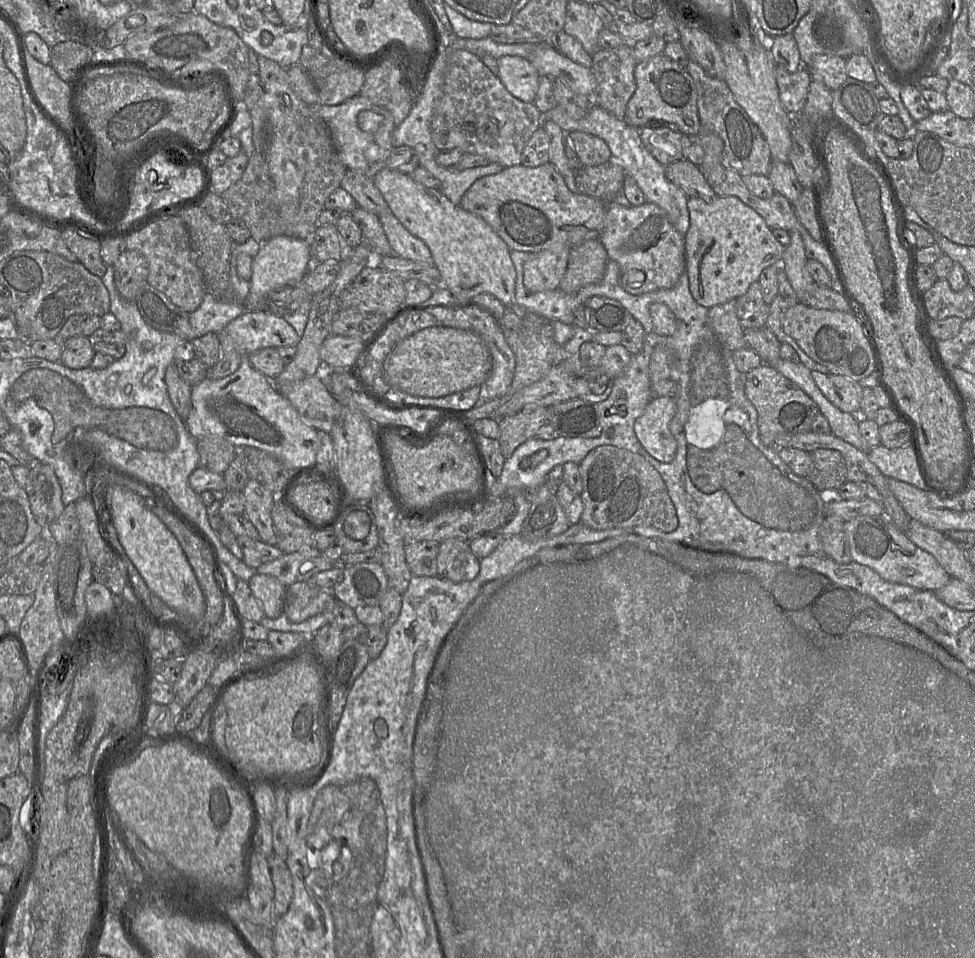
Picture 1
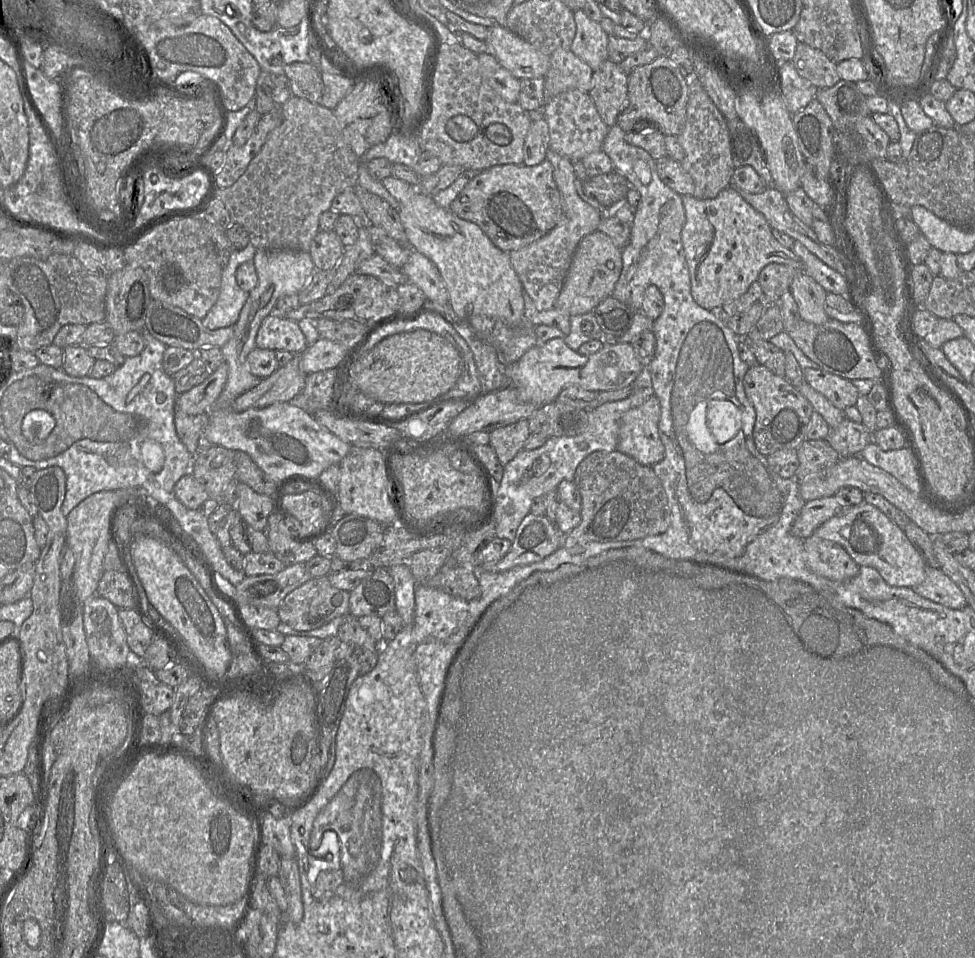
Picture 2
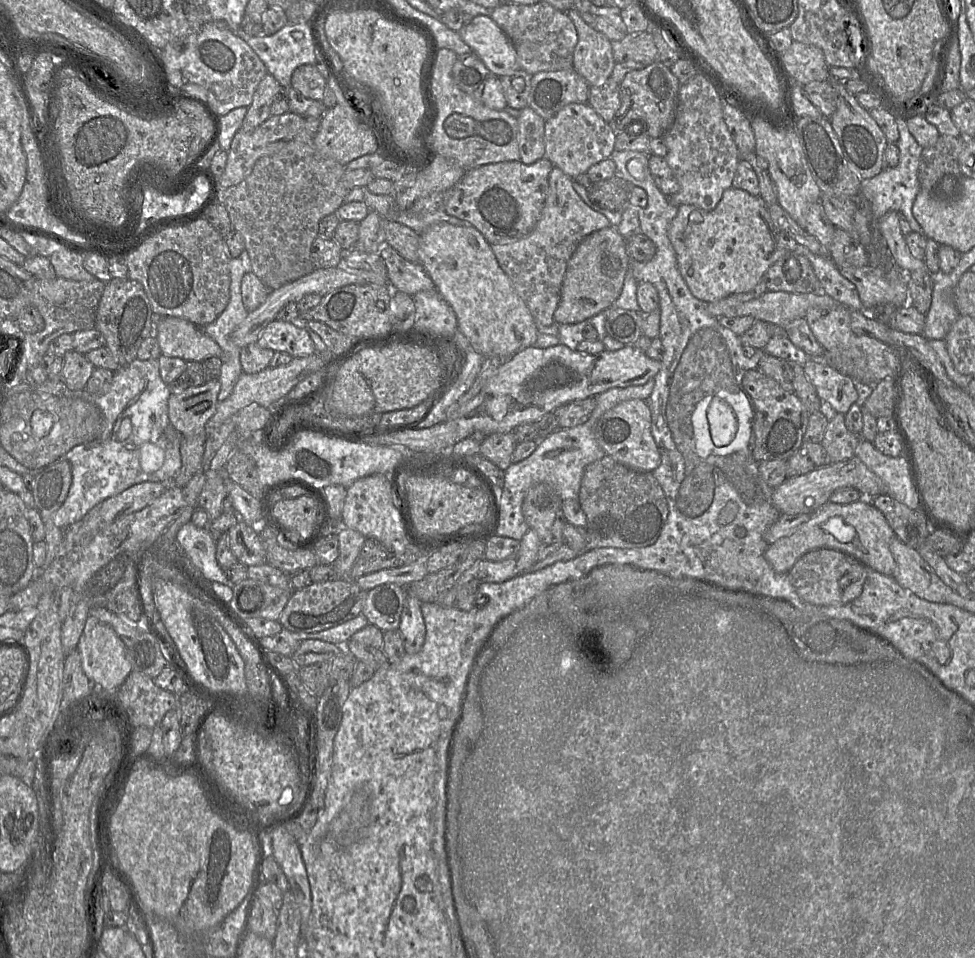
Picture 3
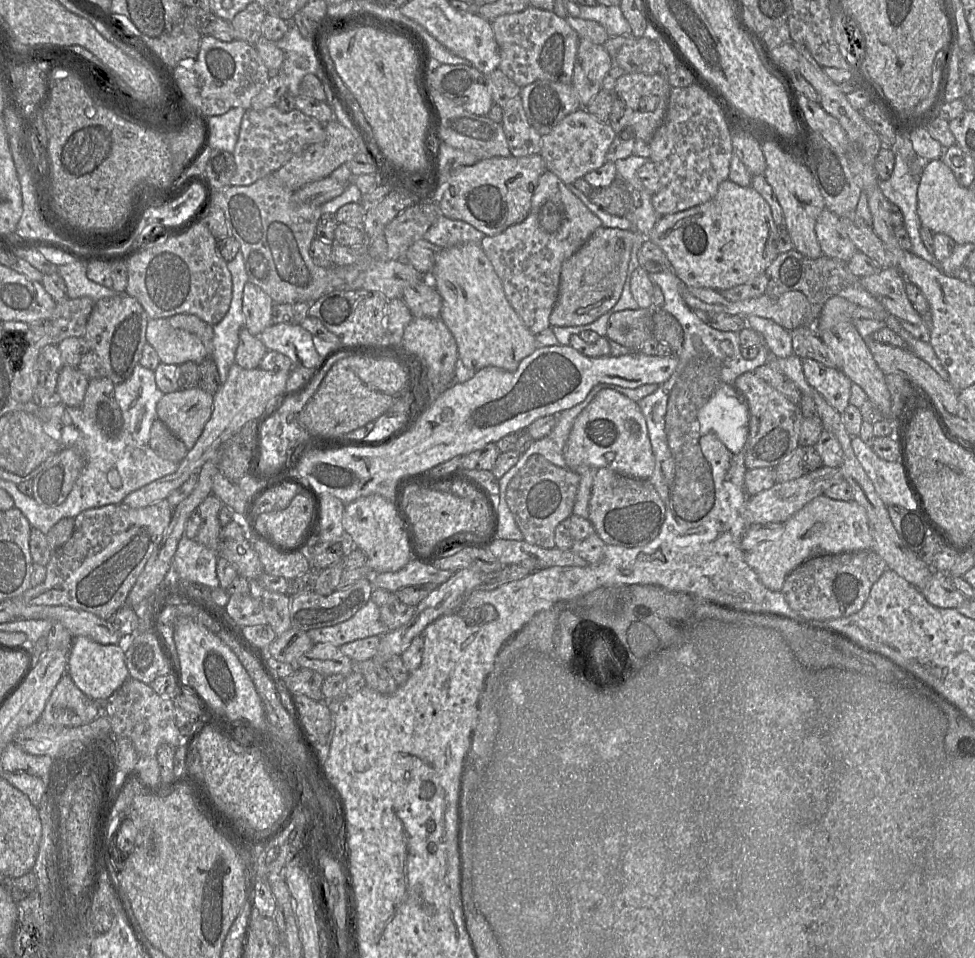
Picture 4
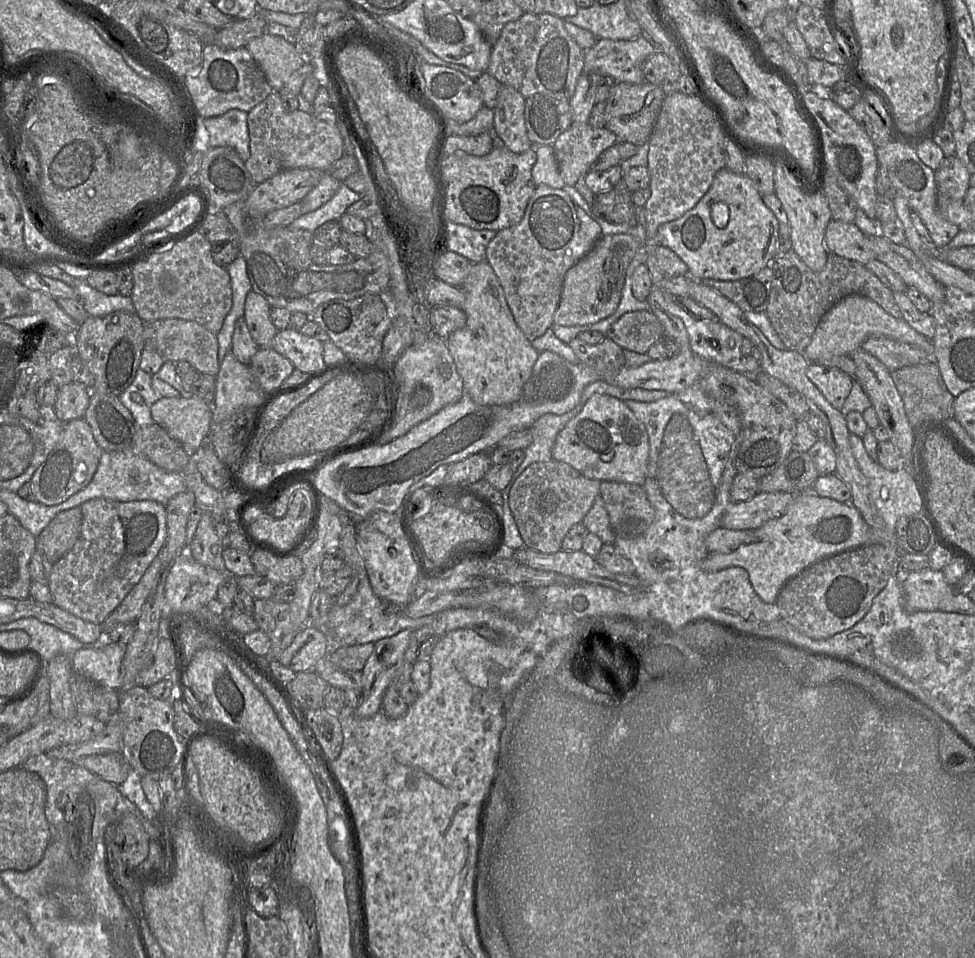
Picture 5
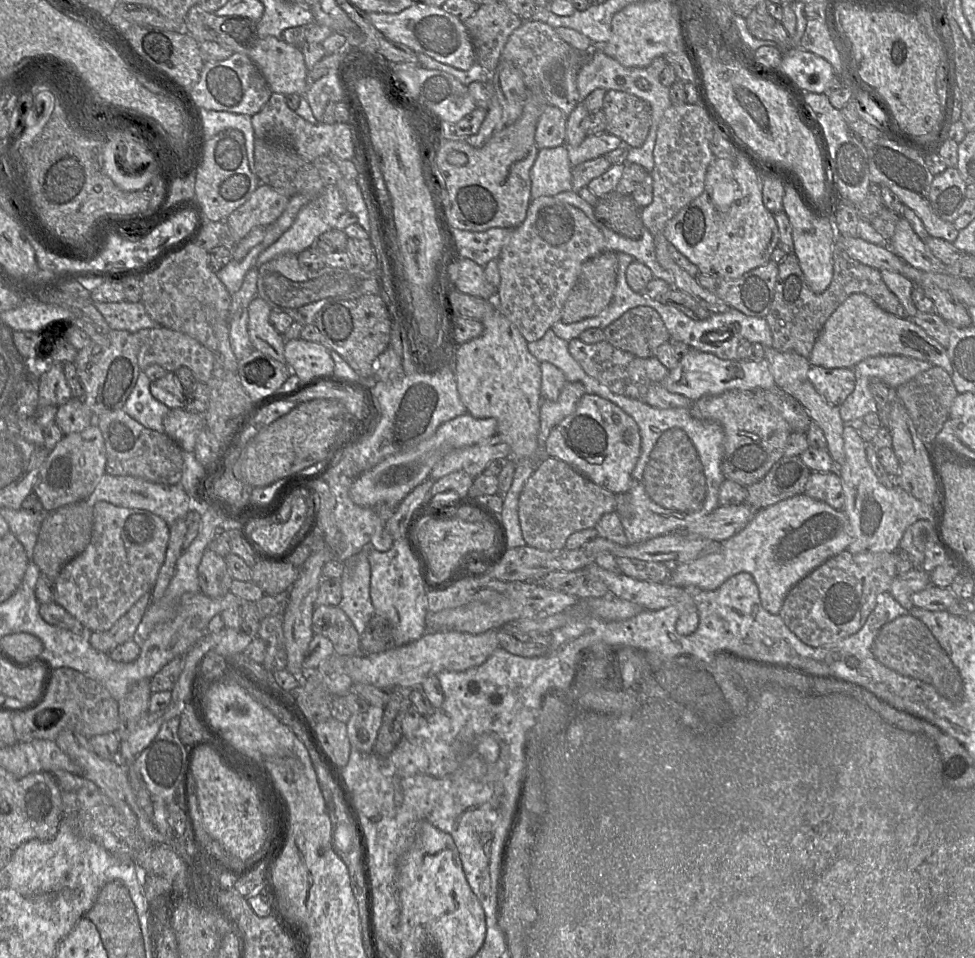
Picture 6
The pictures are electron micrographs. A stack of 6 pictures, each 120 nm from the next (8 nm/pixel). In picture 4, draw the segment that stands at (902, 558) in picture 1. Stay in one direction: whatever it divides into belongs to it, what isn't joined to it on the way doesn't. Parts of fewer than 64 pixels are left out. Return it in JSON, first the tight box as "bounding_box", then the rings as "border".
{"bounding_box":[744,494,873,591],"border":[[[823,494],[785,521],[780,536],[745,551],[744,558],[766,588],[781,591],[787,575],[810,558],[869,549],[873,550],[873,537],[865,508],[854,500],[834,500]]]}

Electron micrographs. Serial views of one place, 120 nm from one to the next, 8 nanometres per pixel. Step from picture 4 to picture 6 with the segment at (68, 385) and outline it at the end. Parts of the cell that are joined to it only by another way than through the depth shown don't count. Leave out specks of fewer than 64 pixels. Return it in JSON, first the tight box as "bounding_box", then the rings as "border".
{"bounding_box":[55,397,94,435],"border":[[[72,397],[57,408],[55,422],[63,435],[81,432],[94,424],[94,416],[83,400]]]}

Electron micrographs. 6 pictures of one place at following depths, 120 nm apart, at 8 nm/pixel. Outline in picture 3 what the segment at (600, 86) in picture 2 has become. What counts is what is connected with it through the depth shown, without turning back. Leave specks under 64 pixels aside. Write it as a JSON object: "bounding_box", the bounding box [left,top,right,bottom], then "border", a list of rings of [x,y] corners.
{"bounding_box":[587,77,621,123],"border":[[[609,77],[602,84],[590,86],[587,103],[610,123],[621,106],[619,84]]]}

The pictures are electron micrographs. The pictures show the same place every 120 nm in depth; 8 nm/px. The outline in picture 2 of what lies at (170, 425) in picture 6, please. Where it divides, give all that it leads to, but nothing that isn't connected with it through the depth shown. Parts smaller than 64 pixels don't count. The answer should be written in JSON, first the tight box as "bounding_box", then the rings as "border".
{"bounding_box":[175,361,228,415],"border":[[[224,361],[201,384],[177,395],[175,407],[187,415],[199,415],[208,412],[221,394],[228,377],[228,366]]]}

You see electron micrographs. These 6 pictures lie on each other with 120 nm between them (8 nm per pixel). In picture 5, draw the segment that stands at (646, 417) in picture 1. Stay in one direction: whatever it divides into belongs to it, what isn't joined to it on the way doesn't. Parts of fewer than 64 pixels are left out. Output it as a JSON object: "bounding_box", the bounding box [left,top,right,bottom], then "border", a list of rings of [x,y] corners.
{"bounding_box":[552,393,649,485],"border":[[[595,393],[582,411],[558,434],[552,458],[593,480],[643,485],[647,476],[649,451],[646,428],[625,402],[610,395]]]}

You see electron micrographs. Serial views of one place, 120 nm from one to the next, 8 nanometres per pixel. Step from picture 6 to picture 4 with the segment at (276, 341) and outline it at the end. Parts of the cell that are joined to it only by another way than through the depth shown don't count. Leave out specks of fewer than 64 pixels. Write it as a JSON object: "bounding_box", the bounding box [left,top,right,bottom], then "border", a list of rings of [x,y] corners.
{"bounding_box":[243,282,274,336],"border":[[[251,282],[244,285],[243,314],[245,326],[254,336],[259,336],[272,323],[274,302],[261,288]]]}

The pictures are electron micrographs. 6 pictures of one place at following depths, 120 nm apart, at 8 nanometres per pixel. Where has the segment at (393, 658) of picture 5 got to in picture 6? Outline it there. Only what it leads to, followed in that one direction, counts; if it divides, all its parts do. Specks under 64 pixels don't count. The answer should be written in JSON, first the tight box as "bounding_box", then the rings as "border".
{"bounding_box":[346,705,383,753],"border":[[[373,705],[364,713],[351,715],[346,723],[351,748],[362,753],[372,753],[382,717],[383,708]]]}

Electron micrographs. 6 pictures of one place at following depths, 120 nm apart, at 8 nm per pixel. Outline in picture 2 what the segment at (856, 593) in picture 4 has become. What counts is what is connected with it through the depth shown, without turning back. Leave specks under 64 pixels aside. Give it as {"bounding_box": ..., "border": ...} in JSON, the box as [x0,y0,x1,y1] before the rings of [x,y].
{"bounding_box":[804,534,860,581],"border":[[[815,534],[804,541],[806,562],[816,575],[832,581],[845,581],[856,577],[860,566],[839,544]]]}

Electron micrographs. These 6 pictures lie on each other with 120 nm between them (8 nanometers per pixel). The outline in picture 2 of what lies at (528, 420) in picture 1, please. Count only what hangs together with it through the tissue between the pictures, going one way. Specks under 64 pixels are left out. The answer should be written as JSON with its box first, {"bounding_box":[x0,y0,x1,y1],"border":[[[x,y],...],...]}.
{"bounding_box":[489,419,530,466],"border":[[[521,419],[490,432],[489,445],[494,449],[500,463],[505,466],[523,449],[530,435],[528,419]]]}

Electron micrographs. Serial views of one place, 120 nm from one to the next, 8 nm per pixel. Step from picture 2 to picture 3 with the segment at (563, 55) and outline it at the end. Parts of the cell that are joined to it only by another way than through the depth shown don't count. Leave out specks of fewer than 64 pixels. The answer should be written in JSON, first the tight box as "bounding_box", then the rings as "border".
{"bounding_box":[529,69,590,120],"border":[[[574,69],[543,71],[532,76],[529,107],[544,120],[570,103],[587,103],[590,85]]]}

